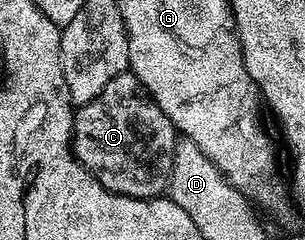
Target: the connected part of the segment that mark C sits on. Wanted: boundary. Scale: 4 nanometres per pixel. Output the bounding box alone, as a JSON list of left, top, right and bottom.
[72,71,177,197]

